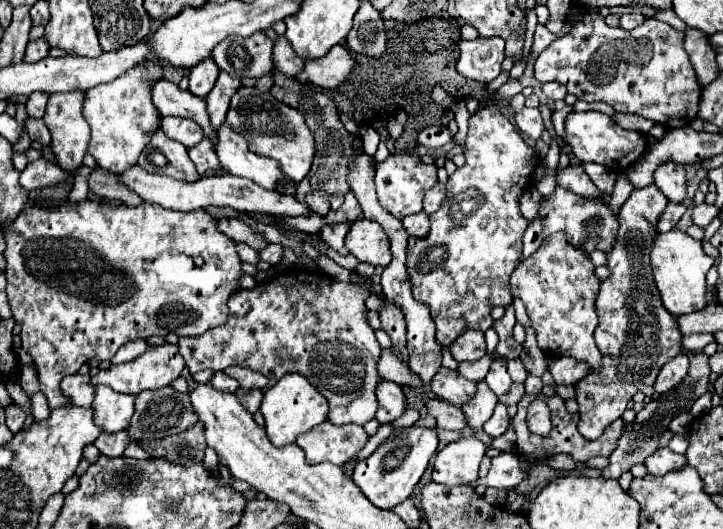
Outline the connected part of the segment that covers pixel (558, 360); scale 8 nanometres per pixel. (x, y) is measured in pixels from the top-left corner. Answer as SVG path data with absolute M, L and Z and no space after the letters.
M553 357L549 359L549 371L557 385L575 385L589 373L589 365L573 357Z

